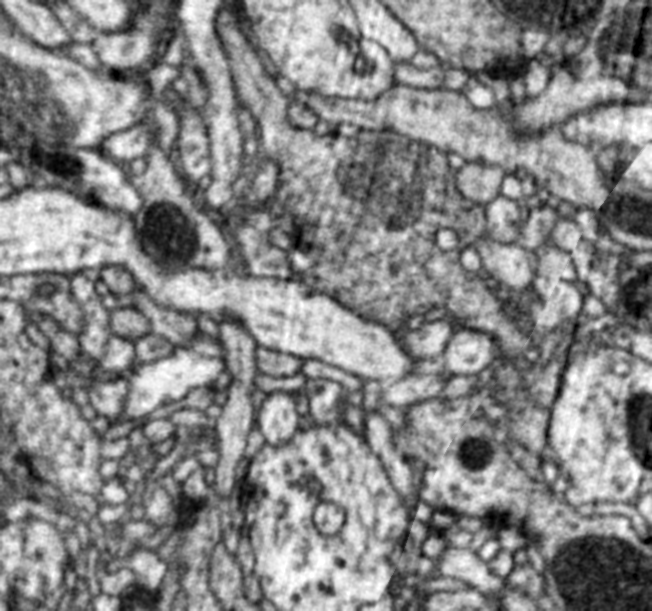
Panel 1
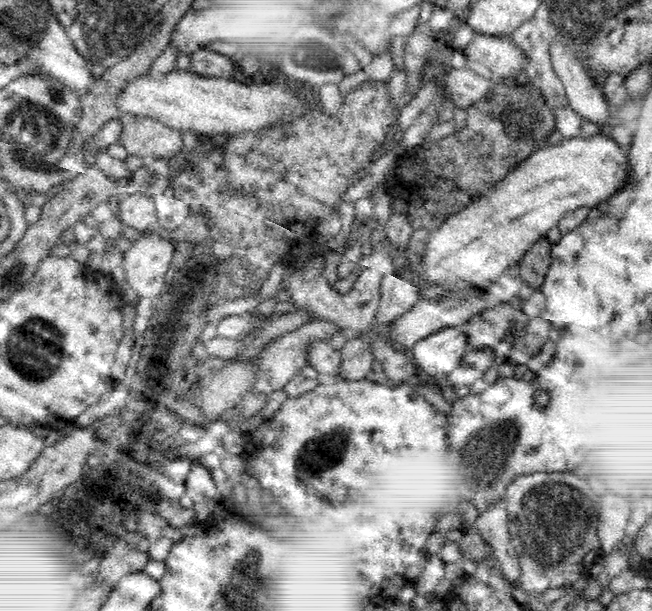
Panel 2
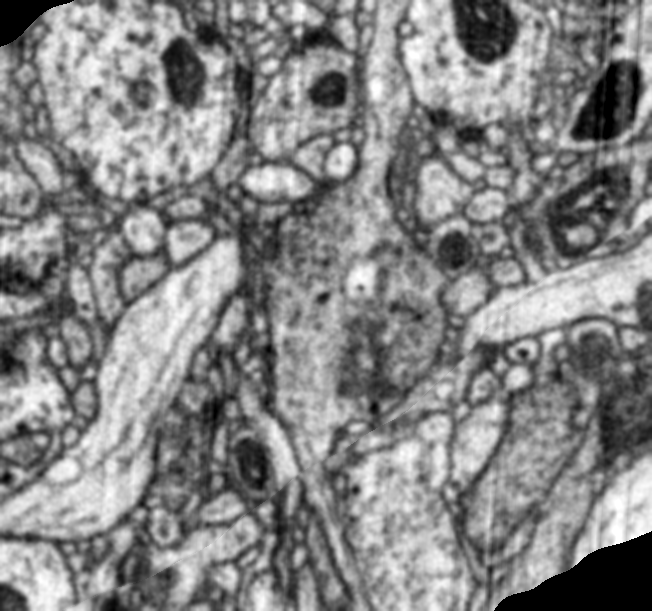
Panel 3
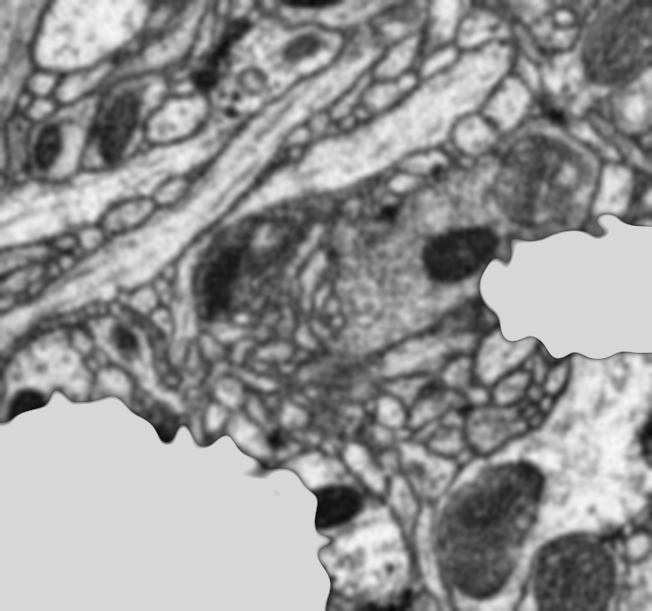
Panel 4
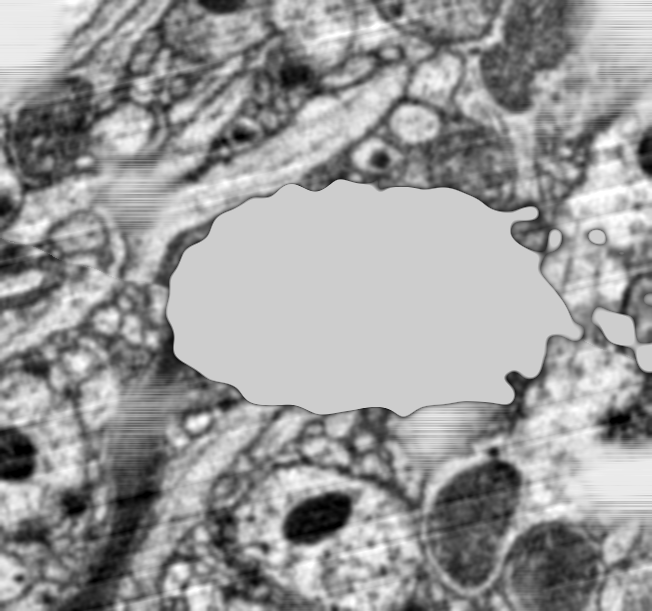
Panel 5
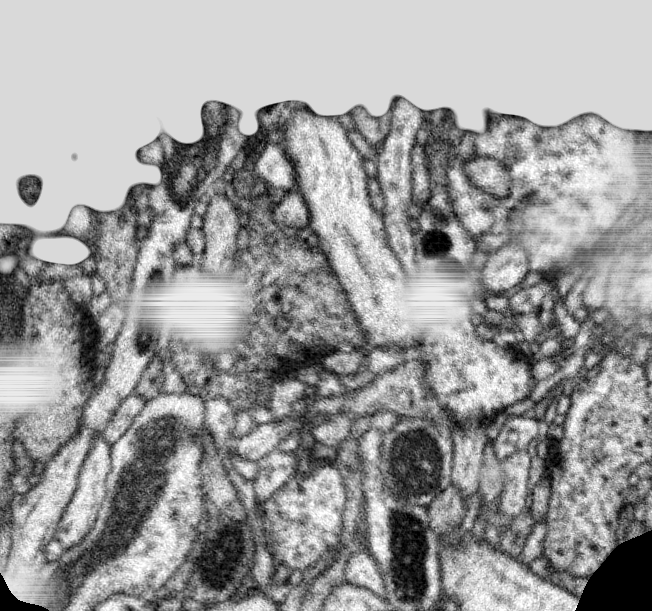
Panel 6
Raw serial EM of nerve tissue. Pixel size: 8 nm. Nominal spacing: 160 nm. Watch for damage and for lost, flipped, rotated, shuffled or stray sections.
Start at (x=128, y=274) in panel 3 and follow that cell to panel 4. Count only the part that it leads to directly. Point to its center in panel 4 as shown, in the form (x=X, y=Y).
(x=511, y=389)

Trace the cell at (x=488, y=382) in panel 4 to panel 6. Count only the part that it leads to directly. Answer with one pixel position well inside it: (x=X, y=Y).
(x=508, y=266)

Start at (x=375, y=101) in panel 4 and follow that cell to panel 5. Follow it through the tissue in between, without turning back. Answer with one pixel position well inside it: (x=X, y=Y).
(x=357, y=68)

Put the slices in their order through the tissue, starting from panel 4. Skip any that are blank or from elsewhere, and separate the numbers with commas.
4, 5, 2, 3, 1, 6

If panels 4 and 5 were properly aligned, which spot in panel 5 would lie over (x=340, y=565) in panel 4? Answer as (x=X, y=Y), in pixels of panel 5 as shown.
(x=331, y=573)

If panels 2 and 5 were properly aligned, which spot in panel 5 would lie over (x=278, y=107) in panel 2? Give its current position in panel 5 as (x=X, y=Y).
(x=218, y=194)

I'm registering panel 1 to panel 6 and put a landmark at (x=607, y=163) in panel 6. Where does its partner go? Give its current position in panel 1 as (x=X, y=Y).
(x=307, y=584)

